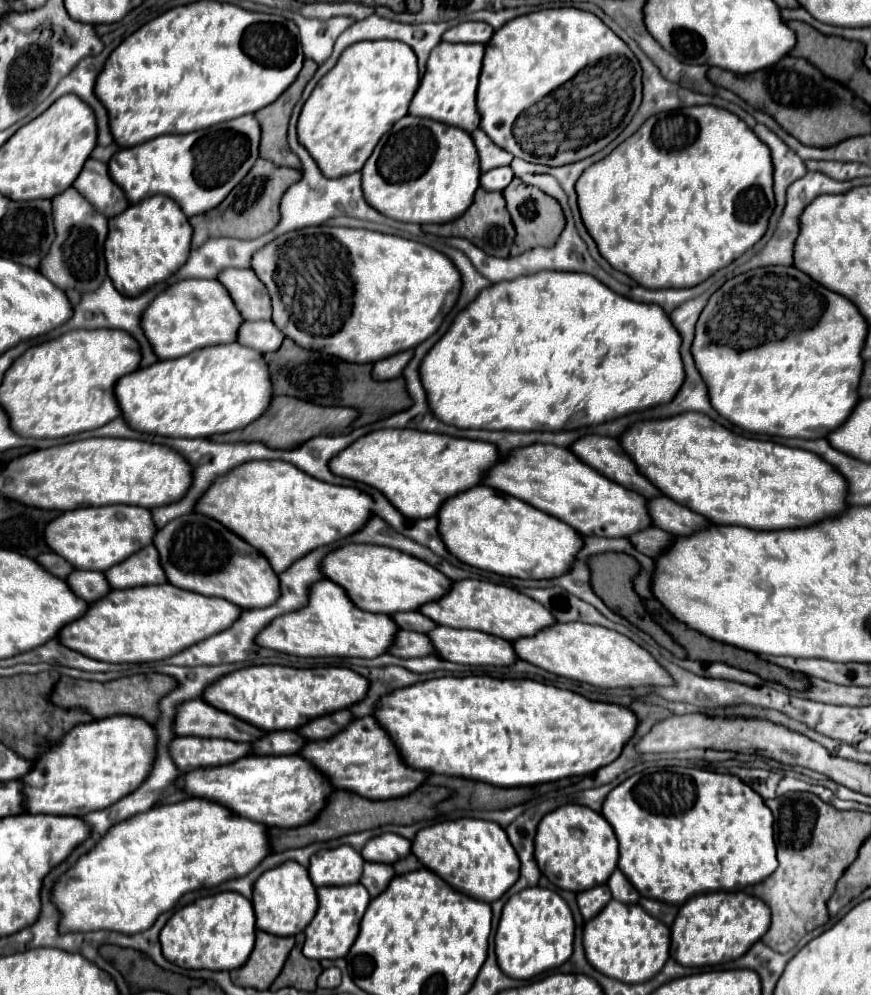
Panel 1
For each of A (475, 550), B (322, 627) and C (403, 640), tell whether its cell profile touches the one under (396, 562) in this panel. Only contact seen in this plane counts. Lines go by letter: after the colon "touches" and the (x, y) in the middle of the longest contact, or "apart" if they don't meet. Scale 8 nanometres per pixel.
A: apart
B: touches (352, 601)
C: apart

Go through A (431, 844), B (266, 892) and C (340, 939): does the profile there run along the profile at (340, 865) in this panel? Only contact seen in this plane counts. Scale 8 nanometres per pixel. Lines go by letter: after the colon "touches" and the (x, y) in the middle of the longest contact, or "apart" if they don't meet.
A: apart
B: touches (310, 878)
C: touches (337, 885)

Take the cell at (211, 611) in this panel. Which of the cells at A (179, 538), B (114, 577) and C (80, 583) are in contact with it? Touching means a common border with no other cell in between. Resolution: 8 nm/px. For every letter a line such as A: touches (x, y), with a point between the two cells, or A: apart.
A: touches (205, 595)
B: touches (139, 586)
C: touches (101, 598)

